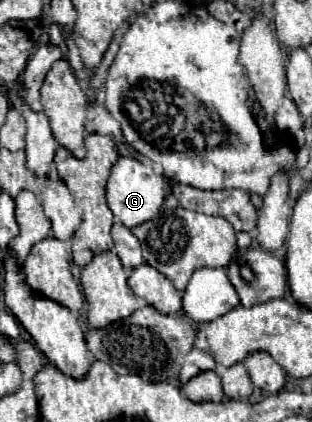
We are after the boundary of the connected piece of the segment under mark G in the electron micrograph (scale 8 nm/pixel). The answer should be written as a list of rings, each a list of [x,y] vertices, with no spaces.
[[[120,156],[118,162],[114,164],[114,168],[110,172],[110,178],[108,178],[108,184],[106,184],[106,204],[112,210],[114,218],[118,222],[122,222],[126,228],[132,230],[138,224],[142,224],[146,220],[152,220],[158,214],[162,202],[164,202],[162,182],[152,172],[152,168],[142,164],[140,160]]]

